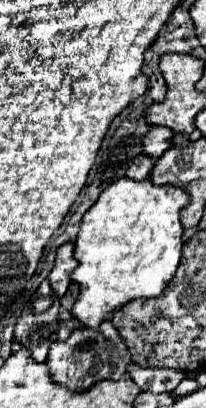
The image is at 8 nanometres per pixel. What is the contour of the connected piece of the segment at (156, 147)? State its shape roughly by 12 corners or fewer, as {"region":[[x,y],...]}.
{"region":[[152,125],[144,153],[158,159],[172,147],[174,131]]}

